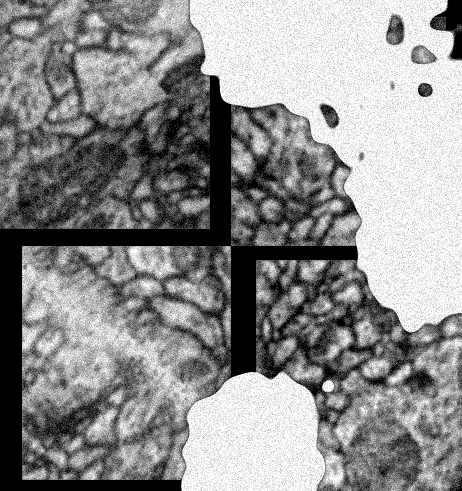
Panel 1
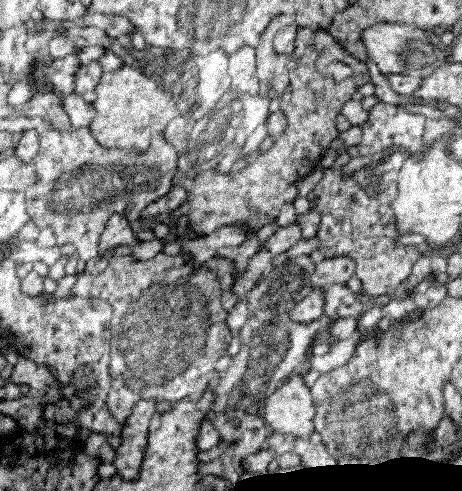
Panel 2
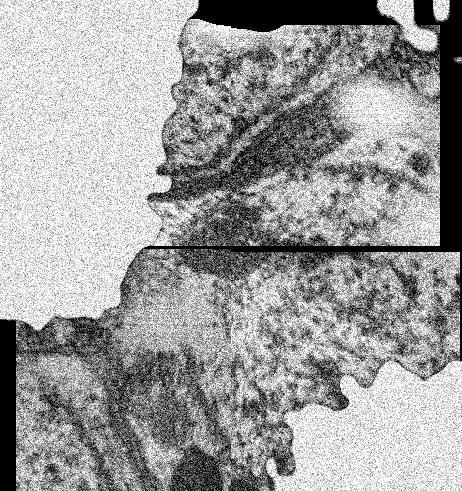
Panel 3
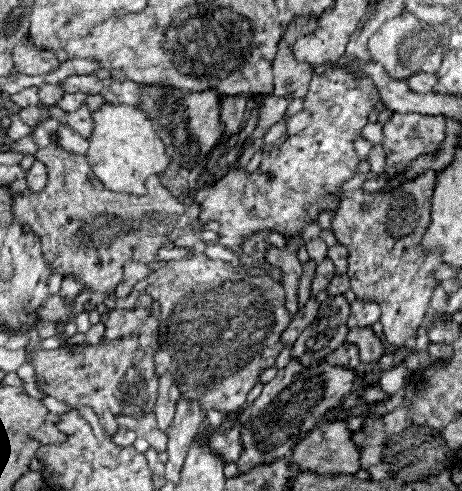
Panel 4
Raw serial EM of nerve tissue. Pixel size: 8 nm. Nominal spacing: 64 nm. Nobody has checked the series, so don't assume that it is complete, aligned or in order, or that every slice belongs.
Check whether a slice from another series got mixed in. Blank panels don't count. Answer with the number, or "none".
3

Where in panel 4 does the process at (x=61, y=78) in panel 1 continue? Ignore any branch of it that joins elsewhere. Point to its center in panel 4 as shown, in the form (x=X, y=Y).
(x=81, y=121)

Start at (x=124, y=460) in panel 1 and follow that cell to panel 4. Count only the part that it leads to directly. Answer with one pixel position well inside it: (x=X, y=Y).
(x=382, y=235)

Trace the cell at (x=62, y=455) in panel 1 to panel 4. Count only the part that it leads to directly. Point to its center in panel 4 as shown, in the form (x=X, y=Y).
(x=317, y=251)

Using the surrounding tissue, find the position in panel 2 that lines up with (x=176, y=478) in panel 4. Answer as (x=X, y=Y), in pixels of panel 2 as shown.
(x=133, y=467)

